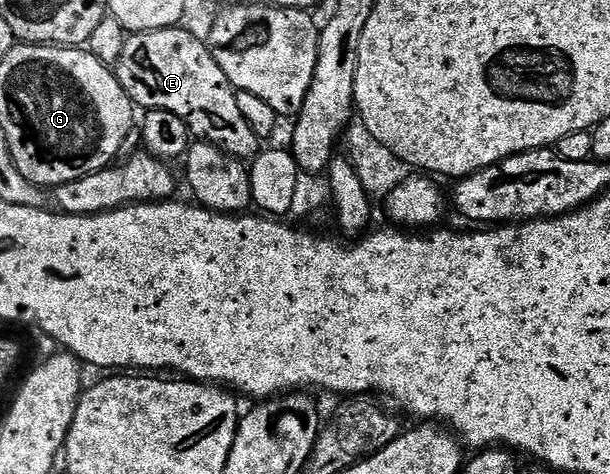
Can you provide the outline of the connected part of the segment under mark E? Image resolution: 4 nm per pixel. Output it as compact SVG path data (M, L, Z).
M176 25L163 30L130 34L124 44L124 52L116 64L118 83L135 107L143 111L163 110L180 116L180 120L184 120L190 130L191 139L212 144L226 154L231 154L233 158L253 159L259 153L260 139L256 132L252 132L252 128L248 128L248 120L244 120L244 115L236 104L238 91L234 89L228 76L224 76L224 68L216 64L209 45L203 39L201 42L192 31L182 29L181 25Z

